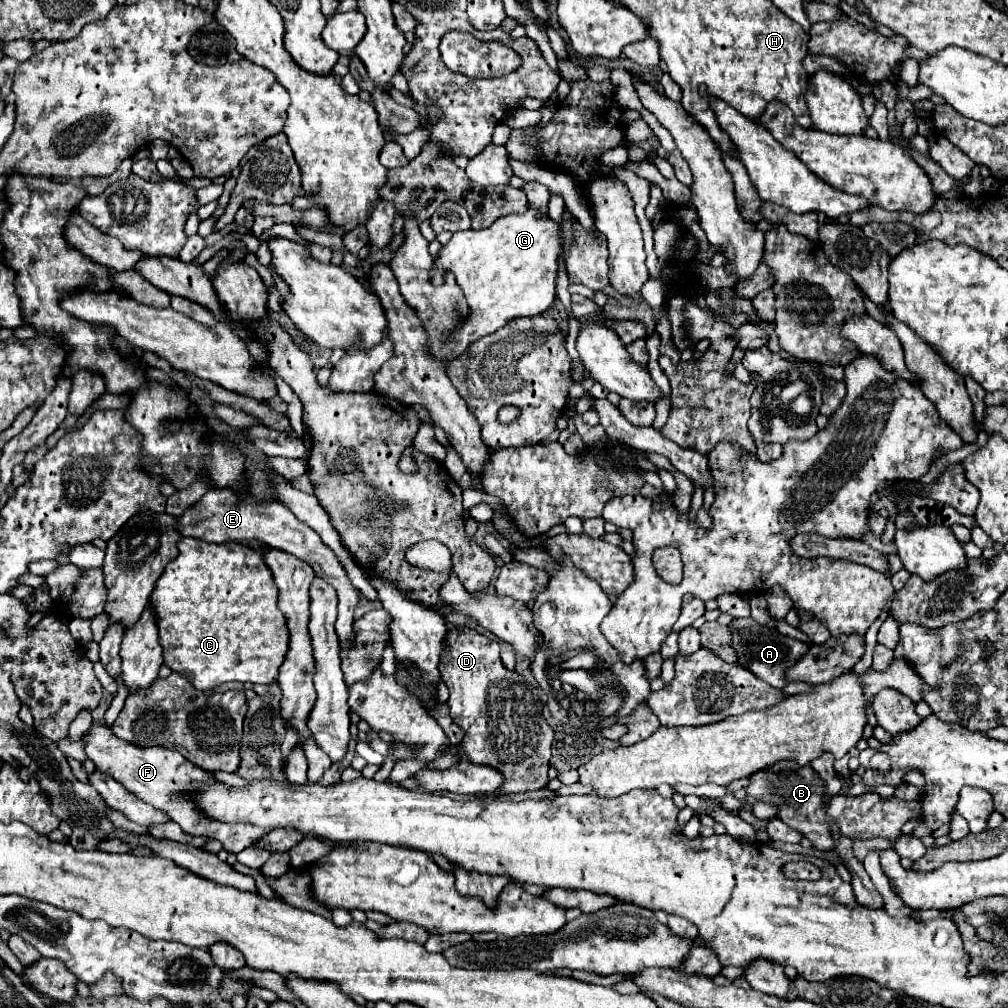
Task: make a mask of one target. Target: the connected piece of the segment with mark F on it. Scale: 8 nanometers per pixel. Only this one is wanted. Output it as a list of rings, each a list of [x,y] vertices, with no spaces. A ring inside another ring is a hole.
[[[92,722],[90,732],[86,732],[80,740],[84,742],[86,756],[96,764],[100,772],[112,776],[116,782],[120,782],[124,788],[128,788],[132,794],[136,794],[144,802],[164,810],[186,834],[216,838],[224,846],[226,852],[236,854],[252,846],[252,842],[262,838],[266,832],[270,832],[270,830],[260,830],[258,826],[240,826],[240,824],[204,820],[204,816],[196,812],[194,804],[184,800],[184,794],[200,788],[206,782],[214,782],[214,778],[206,770],[188,762],[178,750],[170,750],[164,746],[152,746],[152,748],[134,746],[130,742],[124,742],[122,738],[116,738],[116,734],[100,722]],[[170,794],[176,794],[176,796],[170,796]]]

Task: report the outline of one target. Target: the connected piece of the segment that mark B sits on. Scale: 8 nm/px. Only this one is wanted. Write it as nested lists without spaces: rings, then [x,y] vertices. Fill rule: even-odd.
[[[792,760],[776,762],[764,770],[758,770],[750,778],[750,786],[746,788],[748,796],[756,802],[766,802],[776,806],[780,818],[786,826],[804,834],[814,848],[818,850],[832,850],[836,846],[832,826],[838,826],[842,838],[886,838],[894,842],[902,834],[902,826],[906,820],[920,814],[918,802],[904,802],[896,796],[882,798],[880,794],[862,794],[862,796],[848,796],[848,794],[834,794],[832,798],[824,796],[824,780],[812,770],[812,766],[798,766]]]

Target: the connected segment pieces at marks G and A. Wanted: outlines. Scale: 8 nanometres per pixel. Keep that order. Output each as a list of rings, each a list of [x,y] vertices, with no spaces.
[[[528,208],[522,214],[498,218],[492,226],[482,230],[456,232],[450,242],[436,256],[434,282],[444,282],[442,270],[450,270],[466,294],[468,320],[460,334],[454,334],[458,344],[452,356],[466,350],[478,338],[496,332],[510,318],[536,316],[546,312],[556,298],[558,258],[564,252],[564,230],[548,214]]]
[[[752,618],[732,620],[730,630],[732,630],[732,644],[740,652],[740,664],[744,668],[756,672],[758,678],[762,678],[764,682],[768,682],[770,686],[776,686],[776,688],[784,688],[786,684],[790,684],[786,678],[786,670],[792,668],[804,656],[804,652],[808,652],[808,644],[782,636],[778,632],[770,632],[768,628],[760,626]]]

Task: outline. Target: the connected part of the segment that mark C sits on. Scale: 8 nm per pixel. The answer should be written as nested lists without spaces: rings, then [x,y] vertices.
[[[182,538],[178,550],[178,558],[166,566],[150,598],[158,616],[164,664],[184,674],[202,692],[214,690],[224,682],[272,684],[288,652],[290,632],[286,616],[278,608],[278,588],[262,554],[240,542],[210,544],[198,538]]]

